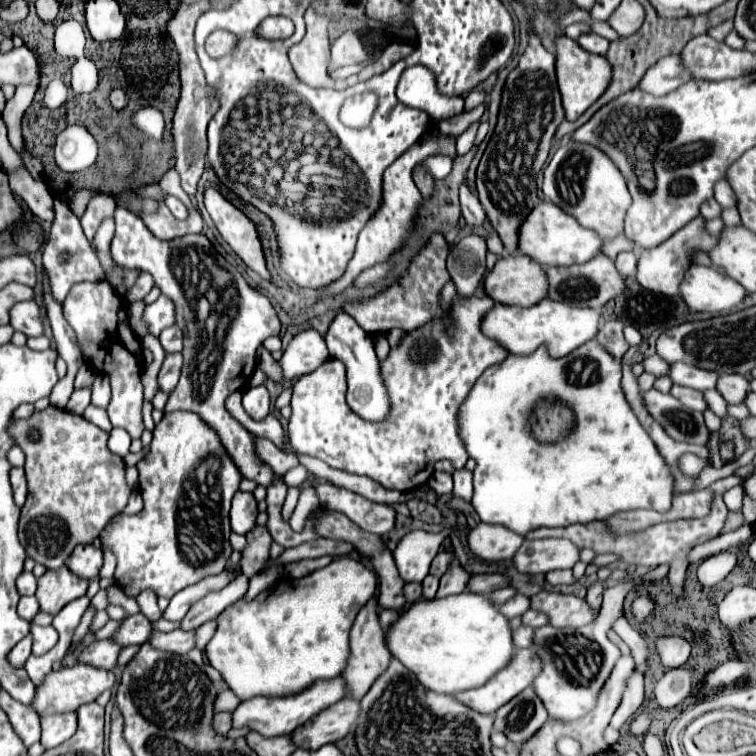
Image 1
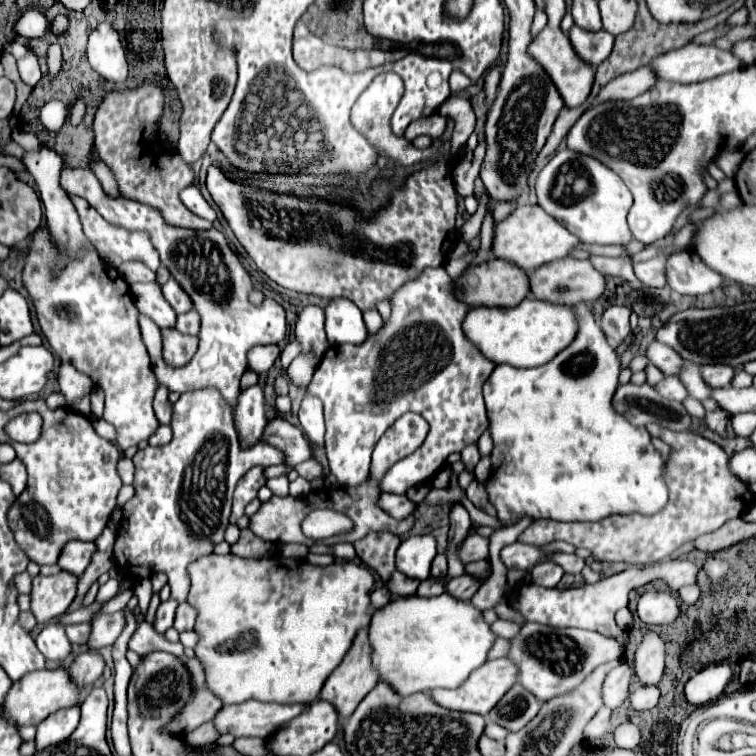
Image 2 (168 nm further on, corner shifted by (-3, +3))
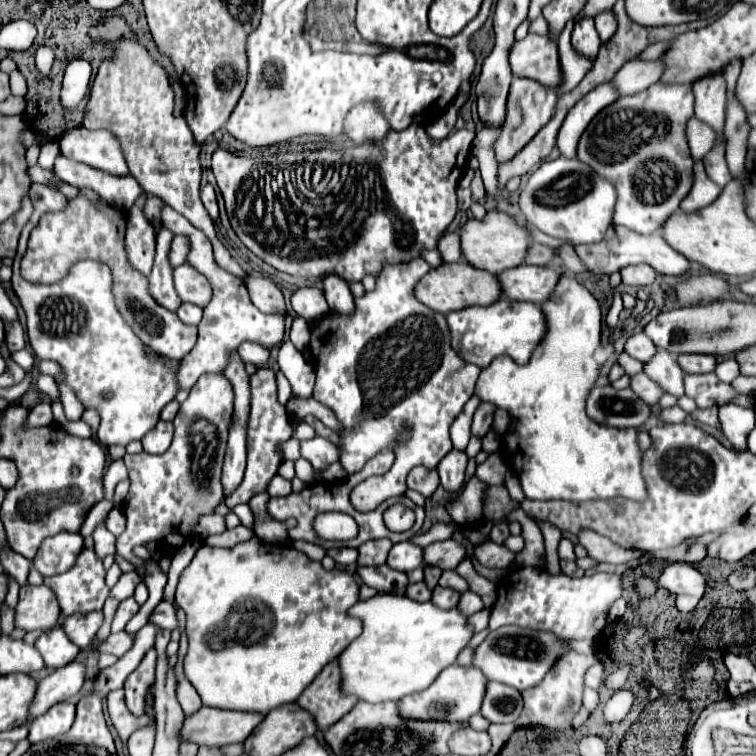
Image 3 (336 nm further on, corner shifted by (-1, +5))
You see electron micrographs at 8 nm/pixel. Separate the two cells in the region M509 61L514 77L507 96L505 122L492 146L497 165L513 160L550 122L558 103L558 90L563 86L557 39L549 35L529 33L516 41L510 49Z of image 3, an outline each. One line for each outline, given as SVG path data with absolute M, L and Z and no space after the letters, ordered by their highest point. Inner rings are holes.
M529 33L516 41L510 49L509 61L514 77L531 78L557 90L563 86L557 39L549 35Z
M513 77L507 96L505 122L492 146L497 165L504 165L505 162L513 160L550 122L552 115L555 114L558 97L557 89L544 86L531 78Z

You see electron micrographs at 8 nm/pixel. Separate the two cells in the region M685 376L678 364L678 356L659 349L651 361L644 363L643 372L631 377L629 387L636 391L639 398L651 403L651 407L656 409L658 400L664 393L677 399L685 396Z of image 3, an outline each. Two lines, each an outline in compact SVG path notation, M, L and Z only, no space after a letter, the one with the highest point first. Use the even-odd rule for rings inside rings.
M659 349L659 352L652 357L651 361L644 363L643 372L660 386L663 386L665 393L679 399L685 396L685 373L680 364L678 356L672 355L666 350Z
M641 372L631 377L631 384L629 386L636 391L639 398L644 402L651 403L651 407L658 408L660 397L663 396L665 390L660 386L659 382L651 380L645 372Z

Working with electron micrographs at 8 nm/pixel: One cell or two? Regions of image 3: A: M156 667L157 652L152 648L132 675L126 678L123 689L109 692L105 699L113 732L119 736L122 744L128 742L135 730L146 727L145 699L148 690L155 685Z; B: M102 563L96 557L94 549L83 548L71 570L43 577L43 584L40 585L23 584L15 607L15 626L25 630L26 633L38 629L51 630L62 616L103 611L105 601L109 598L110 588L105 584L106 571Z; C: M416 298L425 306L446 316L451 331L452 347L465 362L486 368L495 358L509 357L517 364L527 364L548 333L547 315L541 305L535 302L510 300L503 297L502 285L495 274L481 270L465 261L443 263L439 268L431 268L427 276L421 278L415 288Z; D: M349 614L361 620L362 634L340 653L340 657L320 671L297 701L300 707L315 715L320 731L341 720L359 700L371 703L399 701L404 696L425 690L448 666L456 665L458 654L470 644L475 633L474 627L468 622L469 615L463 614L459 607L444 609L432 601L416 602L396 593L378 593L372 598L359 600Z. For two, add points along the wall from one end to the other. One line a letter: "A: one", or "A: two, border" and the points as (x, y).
A: two, border (123, 688), (124, 703), (127, 709), (134, 716), (143, 717)
B: two, border (43, 584), (45, 583), (55, 595), (62, 615)
C: two, border (502, 297), (487, 305), (470, 305), (448, 311), (444, 314)
D: two, border (337, 658), (342, 674), (342, 690), (345, 693), (354, 694), (359, 699)

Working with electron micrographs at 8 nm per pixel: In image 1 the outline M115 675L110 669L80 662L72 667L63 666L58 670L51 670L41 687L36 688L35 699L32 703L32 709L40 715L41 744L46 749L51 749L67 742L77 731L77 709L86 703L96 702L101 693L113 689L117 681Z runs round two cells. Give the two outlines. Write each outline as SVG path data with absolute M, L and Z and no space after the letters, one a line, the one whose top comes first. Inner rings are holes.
M80 662L72 667L63 666L58 670L51 670L43 680L41 687L36 688L32 709L35 709L40 716L76 712L82 705L96 702L101 693L113 689L117 681L115 675L110 669L102 669Z
M76 712L55 713L40 716L41 744L46 749L58 747L69 740L77 731L78 717Z

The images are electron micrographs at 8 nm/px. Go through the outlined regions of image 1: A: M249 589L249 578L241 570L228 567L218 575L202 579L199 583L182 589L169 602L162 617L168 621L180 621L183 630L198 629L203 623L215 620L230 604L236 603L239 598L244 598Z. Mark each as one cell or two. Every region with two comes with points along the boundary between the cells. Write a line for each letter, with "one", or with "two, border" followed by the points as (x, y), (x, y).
A: two, border (242, 574), (220, 589), (212, 591), (198, 600), (180, 621)

